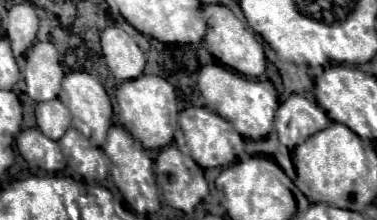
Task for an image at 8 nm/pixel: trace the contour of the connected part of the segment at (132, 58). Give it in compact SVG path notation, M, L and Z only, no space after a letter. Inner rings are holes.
M107 27L101 33L101 47L107 67L117 79L133 79L143 73L145 55L123 29Z

